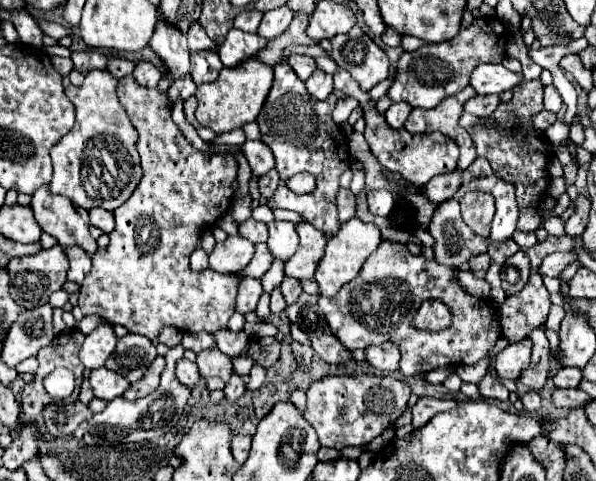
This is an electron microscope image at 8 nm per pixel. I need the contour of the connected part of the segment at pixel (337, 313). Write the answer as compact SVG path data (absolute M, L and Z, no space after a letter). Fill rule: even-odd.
M383 241L379 249L365 261L365 267L341 291L327 299L319 297L319 307L327 319L327 325L331 327L333 335L347 347L347 349L365 349L369 345L381 345L385 341L393 341L401 351L401 375L403 377L415 377L423 375L437 367L455 367L455 365L475 365L483 357L489 355L489 351L495 347L497 339L501 337L501 323L497 309L489 305L487 299L479 299L469 295L461 285L459 279L453 275L457 273L451 267L441 267L433 261L421 259L423 255L413 255L407 245ZM425 299L437 299L443 301L451 311L451 327L443 331L421 331L413 327L413 317L421 303Z

